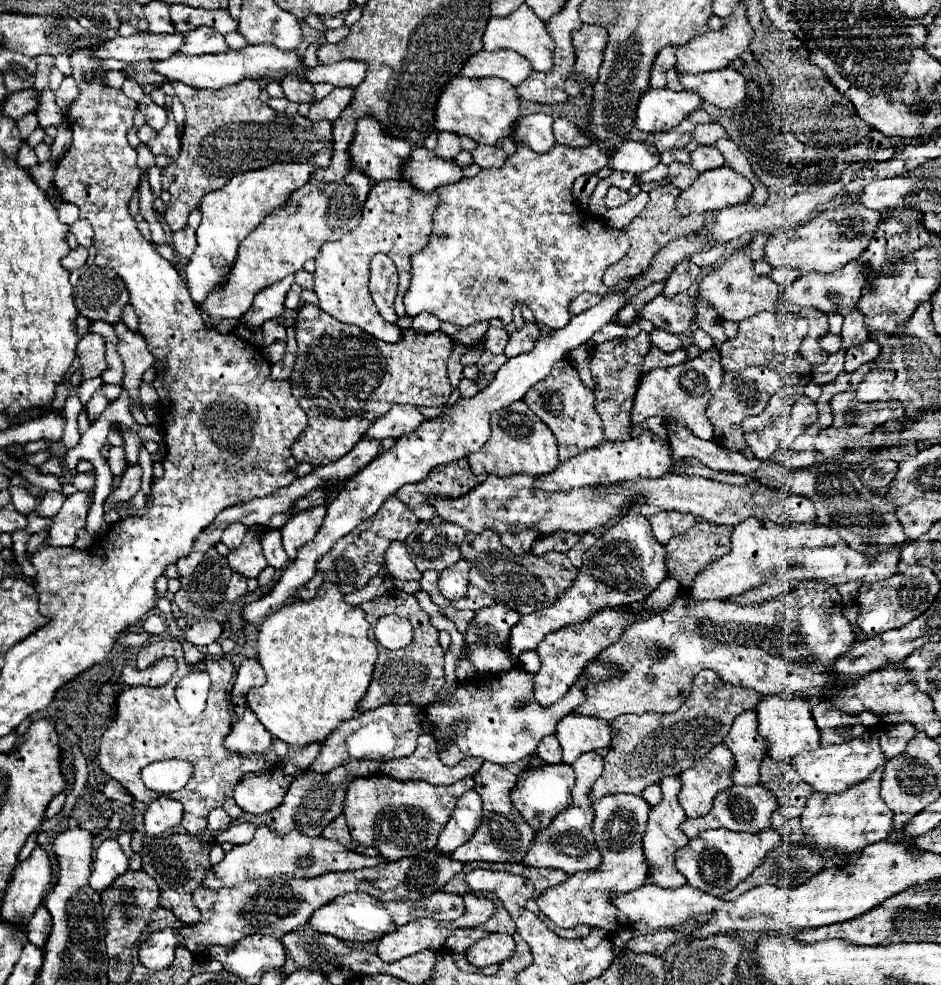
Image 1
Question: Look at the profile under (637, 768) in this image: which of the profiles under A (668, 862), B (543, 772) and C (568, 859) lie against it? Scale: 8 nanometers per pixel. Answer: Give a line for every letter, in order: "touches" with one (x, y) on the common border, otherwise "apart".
A: touches (669, 775)
B: apart
C: touches (596, 778)

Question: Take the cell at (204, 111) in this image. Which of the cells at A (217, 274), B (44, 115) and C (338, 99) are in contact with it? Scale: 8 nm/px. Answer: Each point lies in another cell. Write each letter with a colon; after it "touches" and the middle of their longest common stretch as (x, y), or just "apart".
A: touches (255, 169)
B: apart
C: touches (319, 121)

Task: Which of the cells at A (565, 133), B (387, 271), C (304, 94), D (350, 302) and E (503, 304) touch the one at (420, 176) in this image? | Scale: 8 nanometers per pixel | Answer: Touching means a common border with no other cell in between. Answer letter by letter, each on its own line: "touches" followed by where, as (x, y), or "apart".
A: apart
B: apart
C: apart
D: touches (414, 187)
E: touches (449, 183)

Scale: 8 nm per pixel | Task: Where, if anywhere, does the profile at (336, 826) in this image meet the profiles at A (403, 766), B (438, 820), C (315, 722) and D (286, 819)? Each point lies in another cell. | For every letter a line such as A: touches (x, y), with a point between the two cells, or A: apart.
A: apart
B: touches (356, 840)
C: apart
D: touches (330, 822)

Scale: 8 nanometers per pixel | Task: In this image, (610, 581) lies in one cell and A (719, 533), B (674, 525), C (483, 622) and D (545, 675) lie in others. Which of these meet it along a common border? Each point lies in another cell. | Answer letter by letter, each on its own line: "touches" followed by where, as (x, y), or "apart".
A: touches (665, 561)
B: touches (652, 533)
C: touches (508, 639)
D: touches (583, 621)

